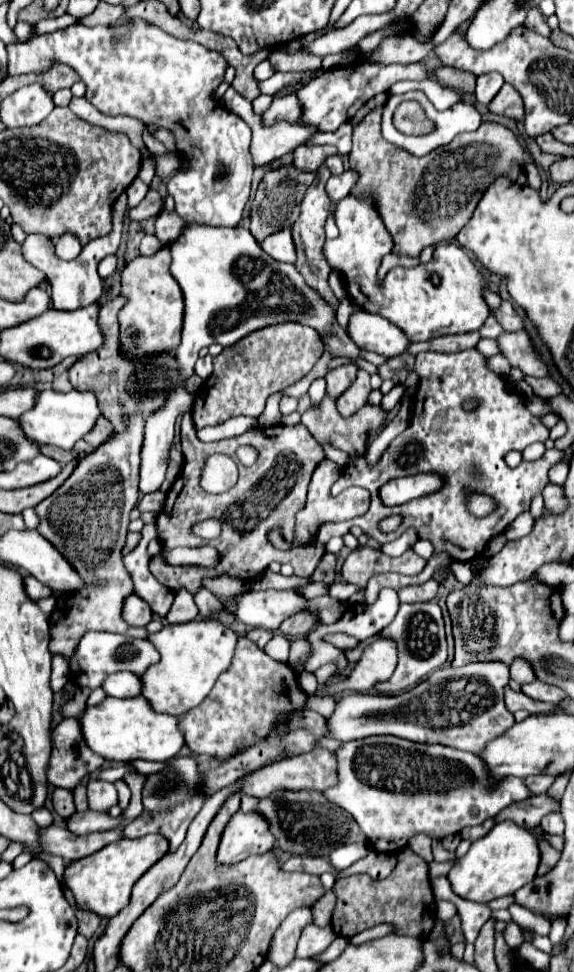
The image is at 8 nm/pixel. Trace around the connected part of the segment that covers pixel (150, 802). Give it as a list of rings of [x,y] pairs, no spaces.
[[[173,757],[167,761],[167,765],[157,771],[147,775],[145,785],[143,785],[143,813],[125,827],[125,837],[127,839],[135,839],[135,837],[143,837],[149,833],[159,833],[165,835],[171,843],[171,849],[175,851],[189,829],[189,823],[193,821],[193,817],[201,811],[203,803],[207,801],[207,797],[203,793],[191,793],[193,789],[197,789],[197,785],[201,785],[201,777],[203,773],[197,767],[197,761],[193,757]]]

